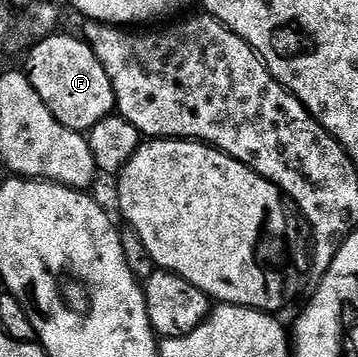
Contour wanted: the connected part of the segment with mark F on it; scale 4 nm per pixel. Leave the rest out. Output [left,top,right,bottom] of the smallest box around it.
[26,32,116,132]

